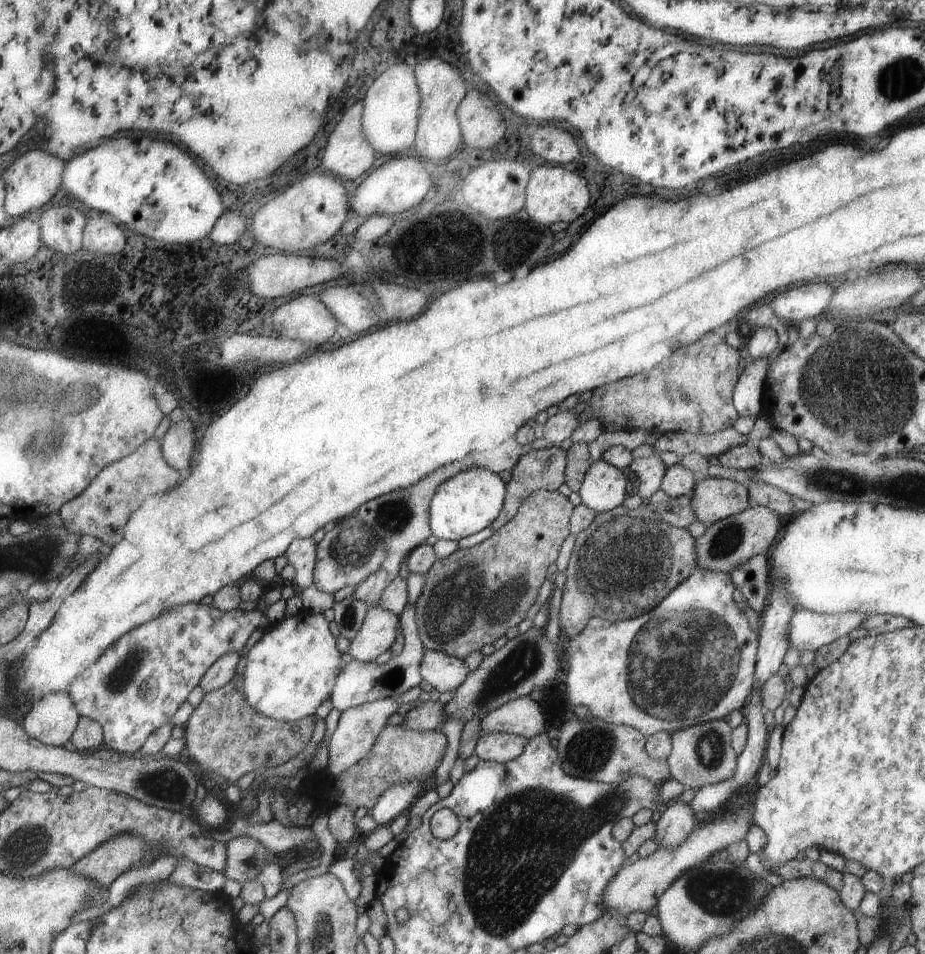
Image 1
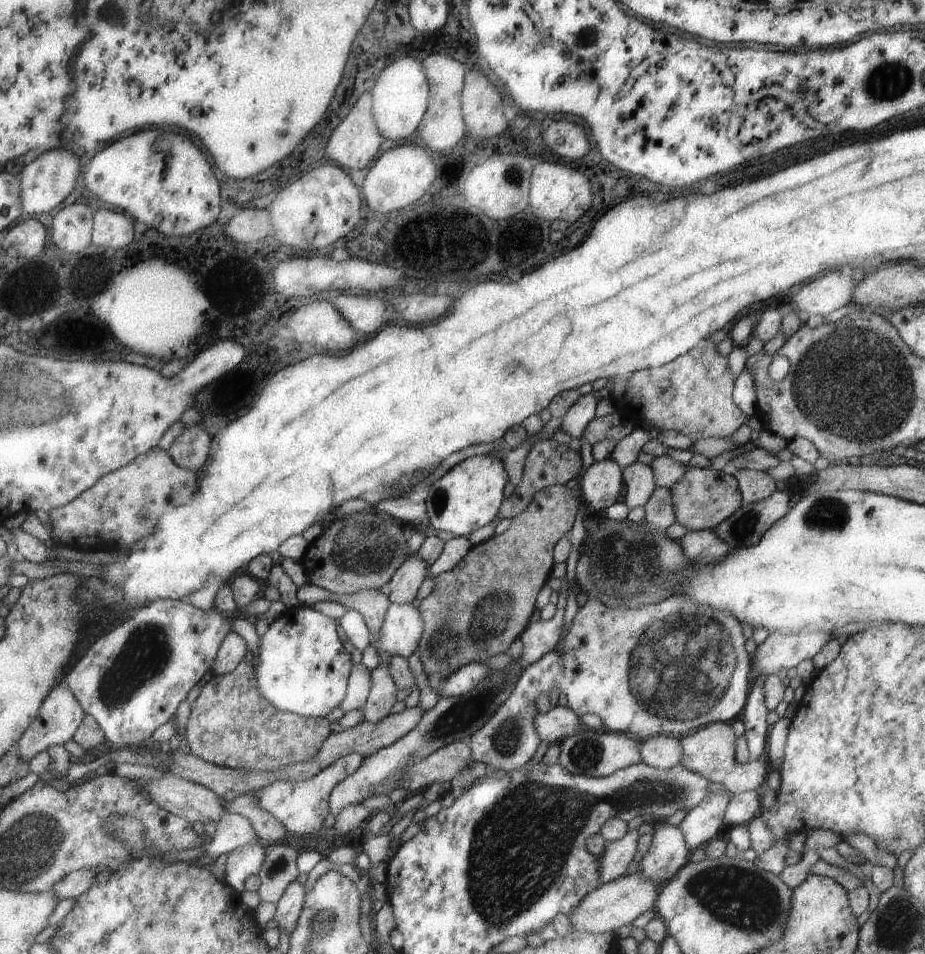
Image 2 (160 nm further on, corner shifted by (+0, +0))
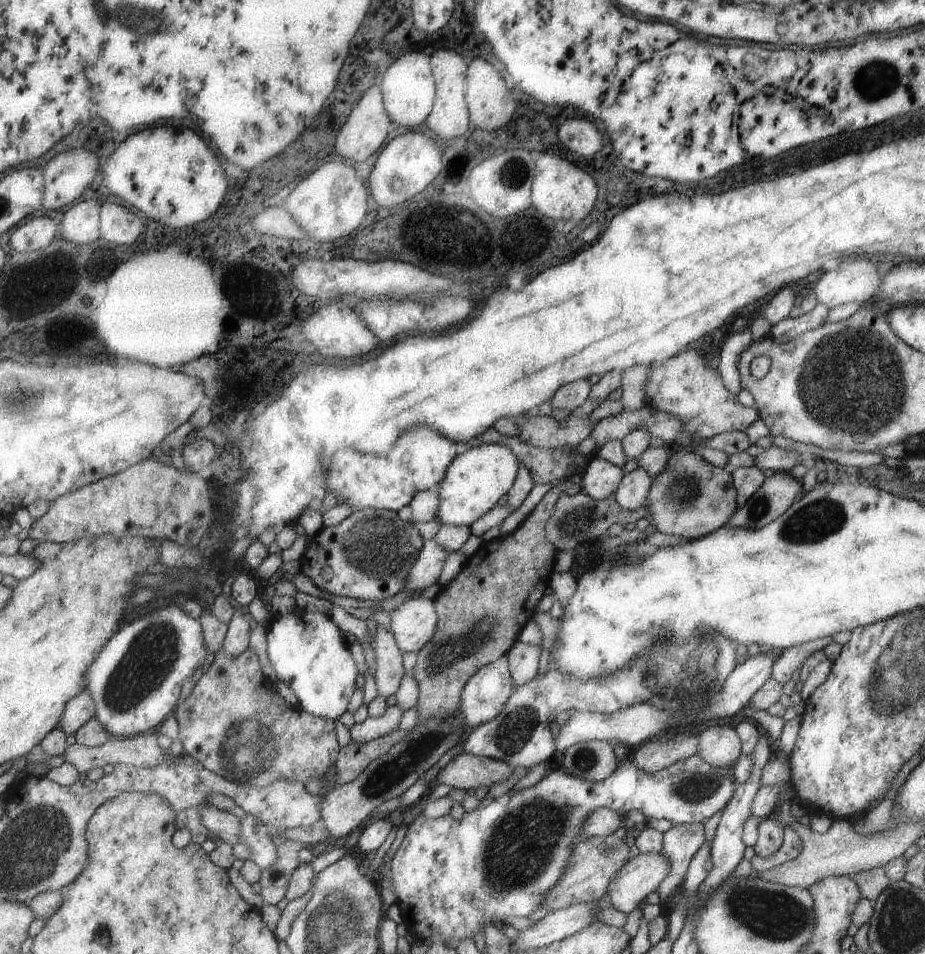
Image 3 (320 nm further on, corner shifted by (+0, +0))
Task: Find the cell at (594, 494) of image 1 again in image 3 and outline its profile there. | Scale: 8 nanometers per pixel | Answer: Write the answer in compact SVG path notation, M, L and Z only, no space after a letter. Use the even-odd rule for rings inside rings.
M598 457L593 458L581 470L579 488L589 498L603 500L603 498L615 494L622 476L622 470L618 466Z

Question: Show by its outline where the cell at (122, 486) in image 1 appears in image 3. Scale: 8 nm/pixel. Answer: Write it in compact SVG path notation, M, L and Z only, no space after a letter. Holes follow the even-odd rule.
M151 458L139 461L129 466L117 475L106 477L101 481L89 484L75 492L69 492L57 500L50 502L48 511L33 524L31 538L35 543L55 542L67 543L91 538L91 536L127 536L133 538L169 538L175 544L183 546L197 546L201 536L205 534L207 526L213 520L211 500L209 500L209 481L200 472L181 473L173 466L155 462Z

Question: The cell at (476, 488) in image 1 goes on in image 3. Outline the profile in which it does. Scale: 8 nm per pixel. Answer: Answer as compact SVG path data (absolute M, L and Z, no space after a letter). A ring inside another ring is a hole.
M498 443L479 444L455 456L439 484L439 506L435 514L441 525L467 526L488 513L497 500L509 491L517 476L517 458L511 448Z

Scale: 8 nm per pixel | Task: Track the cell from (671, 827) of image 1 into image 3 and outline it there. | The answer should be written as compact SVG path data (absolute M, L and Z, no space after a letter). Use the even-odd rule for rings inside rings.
M662 850L643 852L643 854L639 853L637 856L631 857L607 884L606 894L609 896L611 906L617 911L629 914L635 909L635 906L643 904L649 894L656 892L659 882L667 876L667 872L669 872L669 862L663 856Z

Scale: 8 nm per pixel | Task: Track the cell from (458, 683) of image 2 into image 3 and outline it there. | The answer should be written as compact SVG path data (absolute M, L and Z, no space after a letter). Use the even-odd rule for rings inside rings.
M505 654L477 668L459 694L459 706L466 728L475 729L483 722L495 718L511 696L514 686Z

